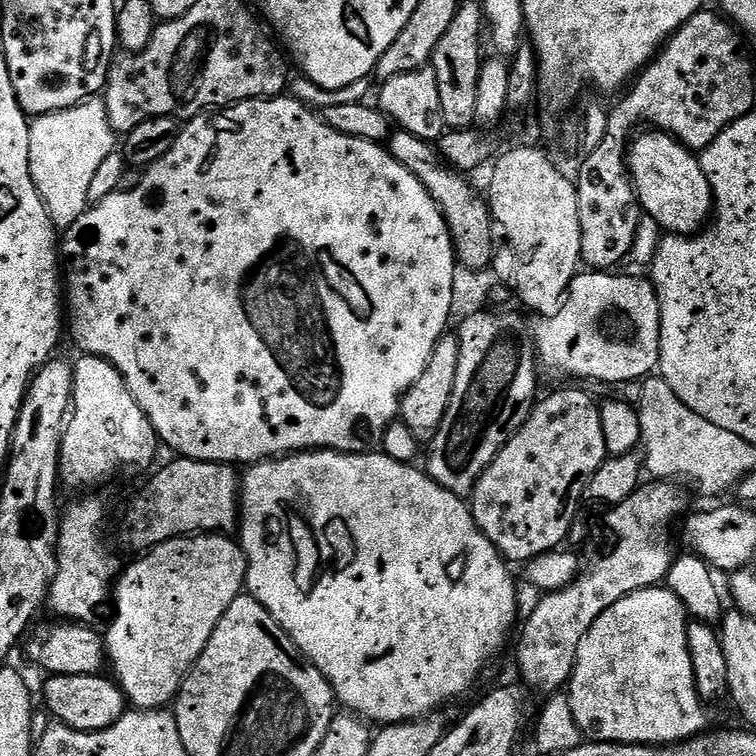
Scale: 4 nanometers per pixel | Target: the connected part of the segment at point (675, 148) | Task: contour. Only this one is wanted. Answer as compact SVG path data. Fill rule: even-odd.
M659 130L641 131L628 150L628 171L636 185L643 215L653 219L665 233L691 236L709 223L714 201L705 165L693 149L681 144L675 136Z

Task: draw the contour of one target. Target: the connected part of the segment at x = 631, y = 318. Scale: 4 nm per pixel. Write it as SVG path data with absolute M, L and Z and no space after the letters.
M584 270L568 287L564 303L553 316L539 317L534 324L534 347L541 365L560 376L577 376L586 382L600 381L615 386L627 380L643 381L660 363L660 303L651 279L640 276L612 276L608 270Z

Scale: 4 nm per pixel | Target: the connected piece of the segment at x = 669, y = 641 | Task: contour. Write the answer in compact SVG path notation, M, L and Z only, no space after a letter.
M657 586L655 588L644 588L641 592L630 594L614 606L610 606L586 630L586 638L578 646L576 655L576 669L572 671L572 678L566 685L568 700L566 696L566 708L572 711L572 720L585 732L585 737L593 741L605 740L611 744L676 744L680 740L689 740L691 736L699 736L709 727L708 716L704 713L705 701L700 698L701 689L696 686L696 676L698 670L692 664L692 650L688 646L688 625L690 616L681 600L667 586Z

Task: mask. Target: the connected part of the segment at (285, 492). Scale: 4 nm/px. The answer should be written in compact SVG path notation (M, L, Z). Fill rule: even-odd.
M313 450L311 452L294 452L286 456L278 456L271 460L261 460L260 463L251 465L247 469L248 473L243 473L240 485L240 519L238 521L238 543L244 549L244 556L248 560L248 579L246 581L247 591L290 634L290 638L308 657L318 670L332 684L332 692L336 695L337 701L347 711L371 722L376 726L387 726L390 724L411 724L417 720L423 720L425 716L430 716L441 711L443 704L448 704L451 700L456 700L459 696L464 696L476 684L476 679L480 676L480 671L487 666L488 660L492 660L508 644L508 635L512 632L512 627L516 624L516 584L512 581L512 572L509 561L500 555L499 550L486 538L483 530L476 525L476 520L472 516L471 507L461 497L455 496L450 490L446 490L437 480L432 479L427 471L416 469L412 464L403 464L394 458L385 456L383 451L373 450L370 452L329 452L327 450ZM316 488L332 488L332 508L320 508L320 492Z

